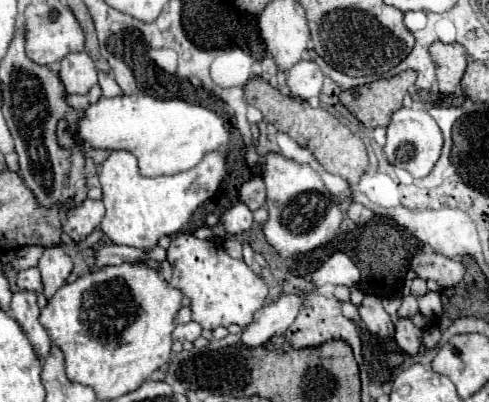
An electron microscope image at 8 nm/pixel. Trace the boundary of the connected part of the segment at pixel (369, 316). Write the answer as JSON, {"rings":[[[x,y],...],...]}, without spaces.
{"rings":[[[364,295],[362,303],[358,305],[358,313],[370,333],[376,333],[378,337],[384,337],[384,339],[390,339],[394,335],[394,323],[378,297]]]}

